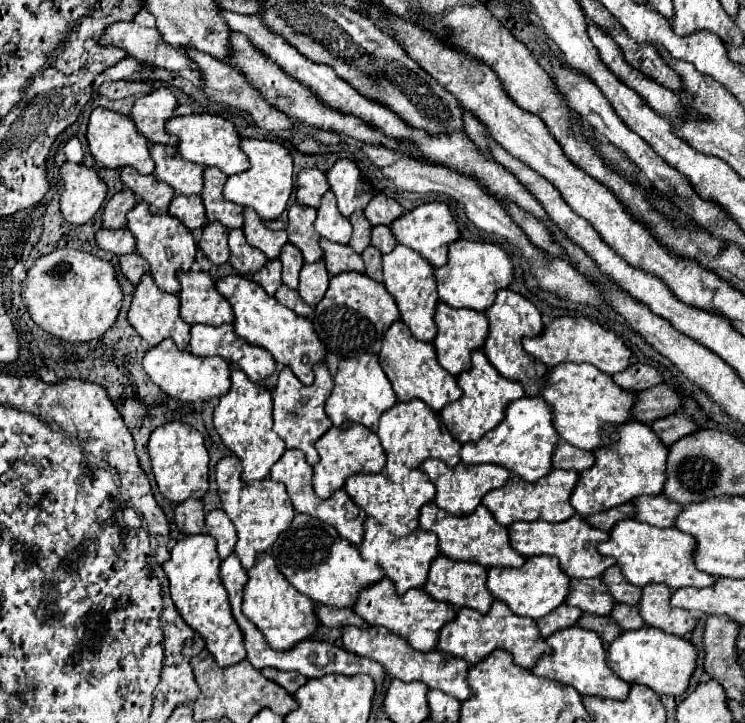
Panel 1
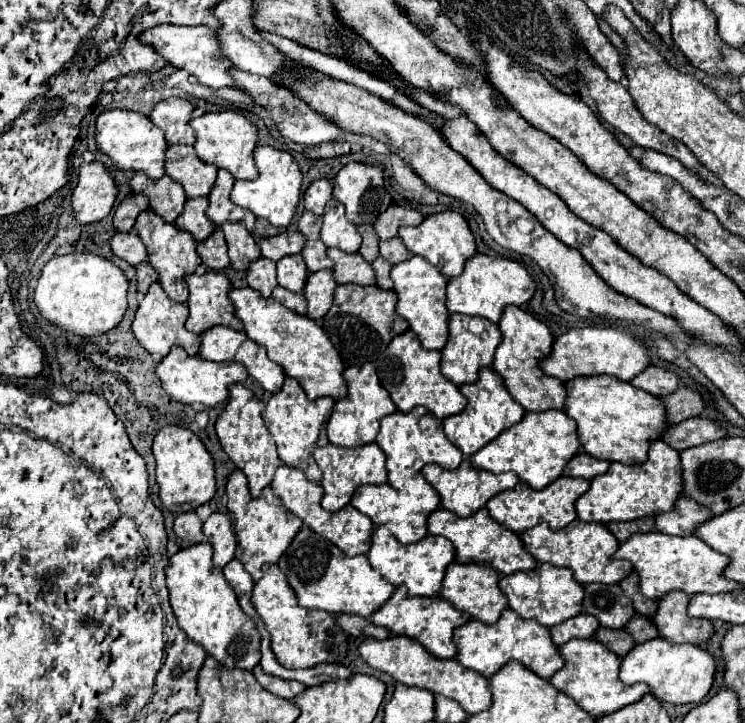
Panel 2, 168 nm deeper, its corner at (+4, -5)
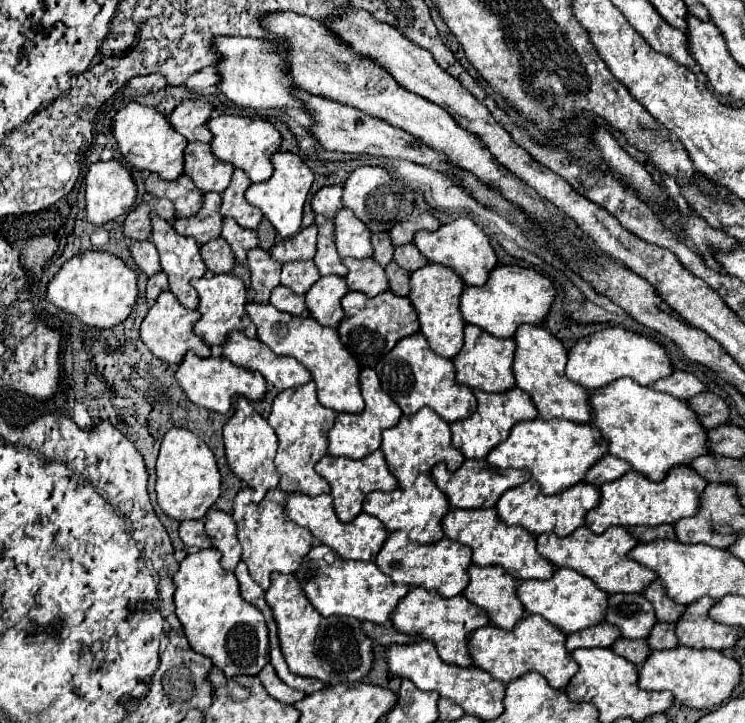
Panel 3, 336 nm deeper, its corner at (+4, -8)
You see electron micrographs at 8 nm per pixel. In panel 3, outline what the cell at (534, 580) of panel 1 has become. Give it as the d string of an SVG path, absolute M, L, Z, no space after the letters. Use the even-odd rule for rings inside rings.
M556 569L550 579L522 581L517 586L517 596L528 613L540 613L548 623L552 623L566 635L604 621L608 609L608 593L596 589L592 579L582 577L574 569Z

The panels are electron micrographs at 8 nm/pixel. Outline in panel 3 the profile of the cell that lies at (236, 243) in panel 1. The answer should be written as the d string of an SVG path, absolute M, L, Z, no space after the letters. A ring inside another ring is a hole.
M224 219L224 227L222 227L222 237L228 241L228 245L232 247L232 253L236 257L236 263L246 267L246 253L248 249L258 247L258 237L256 231L244 229L240 227L236 221L232 219Z

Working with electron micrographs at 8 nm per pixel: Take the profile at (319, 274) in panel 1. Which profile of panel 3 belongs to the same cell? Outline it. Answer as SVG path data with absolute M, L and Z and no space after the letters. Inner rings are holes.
M336 275L320 277L306 293L306 307L312 319L316 319L320 325L336 327L344 315L340 299L346 293L348 293L348 287L344 277L336 277Z

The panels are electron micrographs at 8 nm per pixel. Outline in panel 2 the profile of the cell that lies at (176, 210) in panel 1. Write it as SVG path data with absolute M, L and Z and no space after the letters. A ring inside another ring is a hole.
M190 198L186 200L184 212L174 222L180 230L188 230L198 242L206 240L212 234L212 230L216 228L204 214L206 206L208 206L208 198Z

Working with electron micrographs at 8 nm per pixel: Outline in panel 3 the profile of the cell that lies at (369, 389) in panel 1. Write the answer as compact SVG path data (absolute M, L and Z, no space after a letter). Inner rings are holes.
M362 369L360 371L360 389L362 389L362 397L366 399L366 407L362 413L336 413L336 421L334 427L328 433L328 453L334 457L352 457L352 459L360 459L370 455L372 451L376 451L380 447L380 433L388 427L394 427L402 415L400 407L392 401L392 397L388 397L378 381L378 375L374 369Z

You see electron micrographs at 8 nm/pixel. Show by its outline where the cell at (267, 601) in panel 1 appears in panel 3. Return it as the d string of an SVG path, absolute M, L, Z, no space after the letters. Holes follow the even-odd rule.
M272 573L272 585L266 591L266 603L278 625L280 649L292 673L302 677L314 677L326 685L360 681L372 667L372 641L362 633L360 621L352 617L332 615L330 619L320 615L312 603L308 603L294 575Z

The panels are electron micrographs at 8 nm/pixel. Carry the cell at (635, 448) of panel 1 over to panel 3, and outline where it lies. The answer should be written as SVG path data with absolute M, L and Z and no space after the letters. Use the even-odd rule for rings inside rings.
M672 467L662 481L650 481L638 471L628 471L620 479L604 483L600 487L600 505L586 513L586 527L594 533L604 533L612 525L648 525L656 527L662 523L674 523L682 517L692 517L698 511L698 499L704 491L706 481L690 467Z

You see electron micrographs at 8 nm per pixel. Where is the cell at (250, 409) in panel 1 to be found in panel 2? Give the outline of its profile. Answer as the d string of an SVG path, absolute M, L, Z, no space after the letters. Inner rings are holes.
M242 384L230 386L230 398L228 398L226 408L218 416L216 434L220 438L224 452L230 456L230 460L236 464L236 468L246 474L252 498L258 498L262 494L262 490L272 484L274 472L282 464L282 460L278 458L274 438L262 420L262 404L260 404L260 400L256 400L252 390L244 388Z

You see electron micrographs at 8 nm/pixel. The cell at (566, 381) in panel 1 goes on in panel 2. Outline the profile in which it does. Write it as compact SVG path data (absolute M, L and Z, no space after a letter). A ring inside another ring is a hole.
M588 376L566 382L568 398L564 412L576 420L582 448L600 460L620 464L642 464L648 458L650 442L660 440L668 428L662 398L648 394L630 382L612 376Z

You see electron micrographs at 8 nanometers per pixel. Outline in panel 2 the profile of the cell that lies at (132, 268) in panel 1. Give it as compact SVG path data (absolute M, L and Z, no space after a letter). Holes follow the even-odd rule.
M144 262L144 264L140 264L136 268L136 276L138 276L138 290L142 294L148 292L148 288L150 288L152 282L158 282L158 272L148 262Z

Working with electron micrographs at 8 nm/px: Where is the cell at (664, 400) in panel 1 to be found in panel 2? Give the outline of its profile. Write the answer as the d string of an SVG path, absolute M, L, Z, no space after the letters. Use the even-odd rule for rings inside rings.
M680 386L674 394L664 396L662 402L666 406L668 420L672 424L678 424L678 422L684 422L688 418L698 416L704 410L704 406L706 406L702 394L698 390L686 388L686 386Z

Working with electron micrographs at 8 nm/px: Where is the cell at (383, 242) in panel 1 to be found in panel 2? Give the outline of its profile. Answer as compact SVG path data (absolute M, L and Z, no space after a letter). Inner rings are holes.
M390 238L386 242L380 242L380 254L390 264L400 264L400 262L404 262L404 260L408 260L412 256L400 238Z

